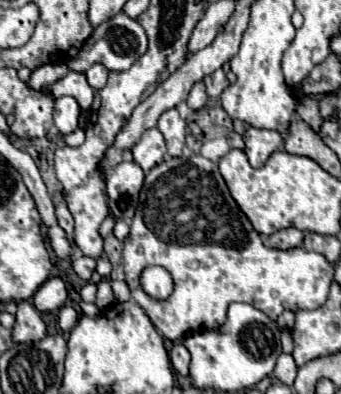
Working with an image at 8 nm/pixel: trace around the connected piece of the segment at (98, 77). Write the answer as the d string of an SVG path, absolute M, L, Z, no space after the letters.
M95 64L95 66L91 66L91 68L85 72L87 82L91 84L93 90L99 90L99 88L105 86L105 82L107 82L107 74L109 74L109 70L107 70L103 64Z

